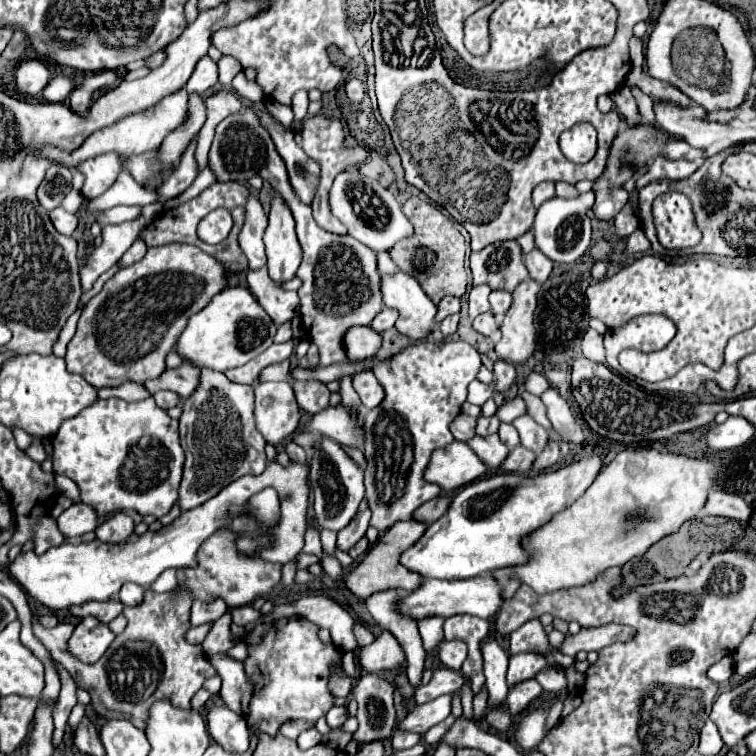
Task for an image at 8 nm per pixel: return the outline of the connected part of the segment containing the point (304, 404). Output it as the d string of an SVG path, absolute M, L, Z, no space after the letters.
M293 382L293 392L297 398L297 404L307 414L319 414L329 406L331 392L321 382Z

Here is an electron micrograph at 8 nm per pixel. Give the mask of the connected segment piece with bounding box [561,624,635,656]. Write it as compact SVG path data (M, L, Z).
M605 624L605 626L597 626L597 628L581 628L579 634L565 638L561 652L569 654L569 656L575 656L581 650L585 650L585 652L591 652L591 650L599 652L605 646L617 642L619 638L627 640L627 638L635 636L635 630L631 630L631 628L621 628L621 630L629 632L629 636L619 636L617 624Z

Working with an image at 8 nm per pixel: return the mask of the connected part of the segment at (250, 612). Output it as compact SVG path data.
M253 606L235 608L235 610L231 610L231 614L233 614L233 622L239 626L247 626L247 624L257 622L261 618L261 612L257 612Z

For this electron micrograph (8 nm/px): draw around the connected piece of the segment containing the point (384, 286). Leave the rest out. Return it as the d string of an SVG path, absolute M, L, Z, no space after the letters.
M395 270L393 274L381 274L381 294L385 306L393 306L399 310L401 316L395 328L401 334L413 340L429 336L429 332L433 330L437 308L413 276L401 270Z

